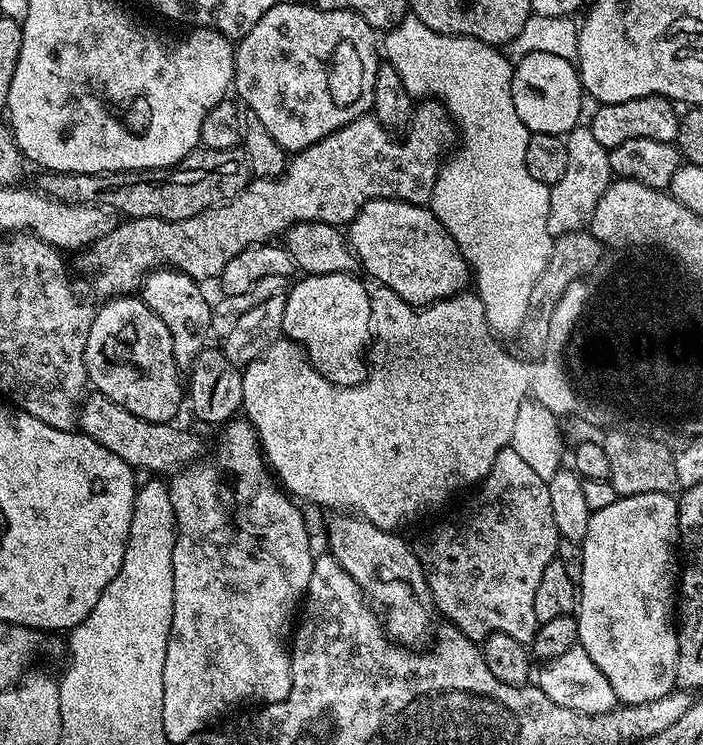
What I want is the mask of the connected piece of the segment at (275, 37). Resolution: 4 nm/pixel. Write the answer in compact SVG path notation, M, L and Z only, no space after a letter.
M277 2L235 45L234 92L248 103L247 111L266 126L285 153L295 154L334 134L359 116L372 112L375 76L382 63L377 33L350 10L317 10L311 3Z

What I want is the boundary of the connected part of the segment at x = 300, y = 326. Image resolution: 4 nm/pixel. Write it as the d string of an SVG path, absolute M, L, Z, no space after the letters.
M327 272L317 276L305 275L289 287L284 301L286 310L282 314L283 335L300 345L308 355L312 369L322 378L334 382L343 388L353 388L361 384L368 376L370 367L366 359L366 349L370 344L370 292L359 280L359 275L350 272Z

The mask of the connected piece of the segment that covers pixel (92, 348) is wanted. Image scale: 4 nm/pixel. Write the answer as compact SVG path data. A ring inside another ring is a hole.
M136 294L108 298L101 304L104 305L95 309L92 318L90 338L86 338L86 366L91 387L130 410L130 414L146 418L146 422L175 421L180 404L182 408L185 403L186 388L172 353L166 322Z

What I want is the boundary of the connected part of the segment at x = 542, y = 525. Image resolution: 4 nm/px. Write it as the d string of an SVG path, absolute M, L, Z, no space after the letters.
M509 446L500 451L498 458L494 458L490 474L486 474L472 494L472 501L465 508L458 509L449 520L430 529L424 541L415 545L436 611L443 619L444 616L448 619L445 621L451 627L471 640L482 642L490 634L505 632L514 638L514 642L531 645L536 639L538 627L534 614L534 594L538 594L538 582L542 582L546 566L557 559L557 548L562 541L558 526L554 526L548 482L538 478L531 466Z

